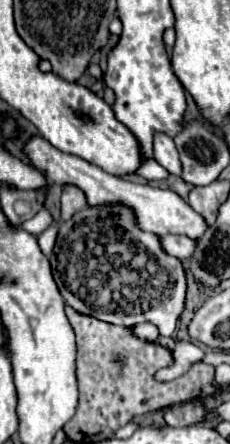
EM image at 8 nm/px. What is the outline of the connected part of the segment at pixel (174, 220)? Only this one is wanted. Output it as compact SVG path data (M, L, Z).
M42 136L28 138L22 146L22 152L34 164L34 168L44 172L54 184L74 184L74 186L78 186L86 194L88 206L104 206L104 204L128 206L134 212L136 226L140 230L146 230L146 232L152 232L152 234L158 234L158 236L184 234L184 236L196 240L208 228L206 222L202 222L204 218L200 218L200 214L196 214L191 206L182 200L176 192L162 190L162 188L152 188L152 186L142 186L138 182L130 182L130 180L112 176L112 174L100 170L98 166L92 166L90 162L84 162L78 156L60 152L50 142L46 142Z

